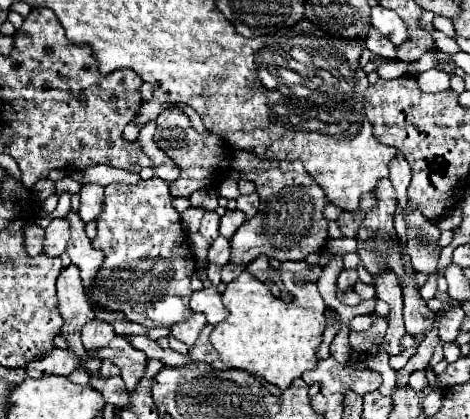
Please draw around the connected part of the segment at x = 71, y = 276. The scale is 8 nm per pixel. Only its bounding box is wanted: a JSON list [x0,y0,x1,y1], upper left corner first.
[56,264,96,368]

